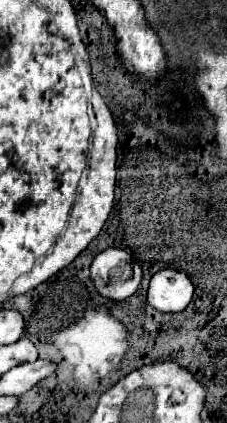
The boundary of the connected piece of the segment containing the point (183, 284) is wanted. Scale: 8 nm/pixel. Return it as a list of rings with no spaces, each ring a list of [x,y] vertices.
[[[165,269],[153,275],[149,283],[147,301],[157,311],[179,313],[191,303],[191,299],[193,299],[193,283],[185,273]]]

